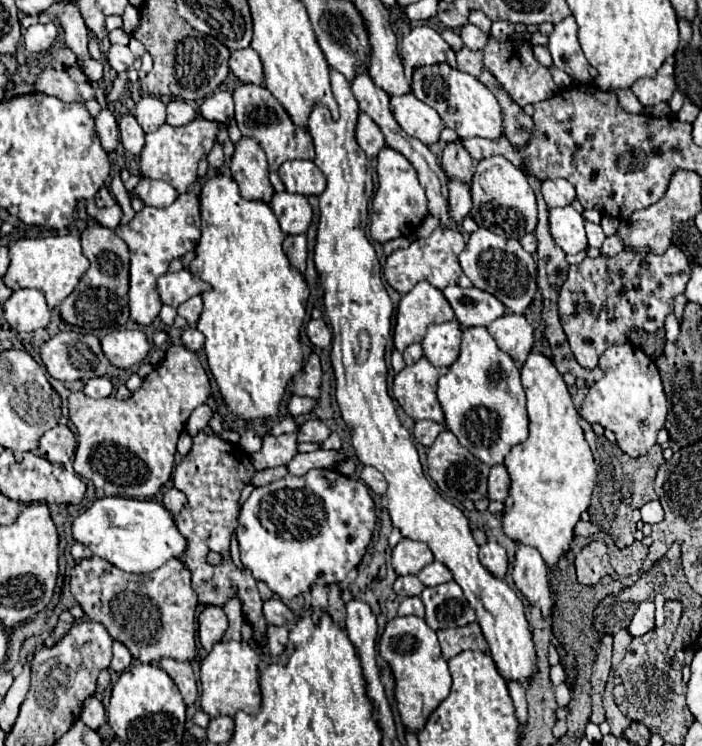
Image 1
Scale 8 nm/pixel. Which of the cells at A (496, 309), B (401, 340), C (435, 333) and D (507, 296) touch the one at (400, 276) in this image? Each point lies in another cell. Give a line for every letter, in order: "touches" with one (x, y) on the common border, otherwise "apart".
A: touches (449, 286)
B: touches (419, 282)
C: apart
D: touches (459, 254)

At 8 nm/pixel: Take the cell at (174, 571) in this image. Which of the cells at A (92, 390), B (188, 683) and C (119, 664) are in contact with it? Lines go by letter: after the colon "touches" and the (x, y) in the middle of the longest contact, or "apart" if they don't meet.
A: apart
B: touches (176, 659)
C: touches (126, 648)

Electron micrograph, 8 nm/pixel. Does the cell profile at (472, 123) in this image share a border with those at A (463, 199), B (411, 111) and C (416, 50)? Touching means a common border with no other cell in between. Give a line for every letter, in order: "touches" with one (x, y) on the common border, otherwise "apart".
A: apart
B: touches (429, 106)
C: touches (429, 65)

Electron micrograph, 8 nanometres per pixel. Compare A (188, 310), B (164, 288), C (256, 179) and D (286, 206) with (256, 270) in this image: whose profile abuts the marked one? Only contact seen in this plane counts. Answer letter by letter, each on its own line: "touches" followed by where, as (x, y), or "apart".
A: touches (202, 310)
B: touches (201, 279)
C: touches (243, 196)
D: touches (277, 219)

